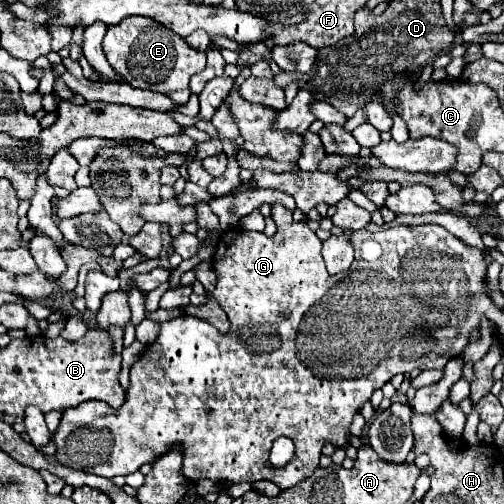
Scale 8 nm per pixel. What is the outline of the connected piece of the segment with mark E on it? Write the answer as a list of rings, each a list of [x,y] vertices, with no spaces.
[[[128,17],[116,27],[108,27],[102,43],[110,65],[124,77],[124,81],[136,89],[148,89],[168,95],[176,105],[184,105],[190,99],[188,81],[200,73],[206,63],[206,53],[192,49],[180,35],[172,35],[168,27],[160,27],[154,19]]]

